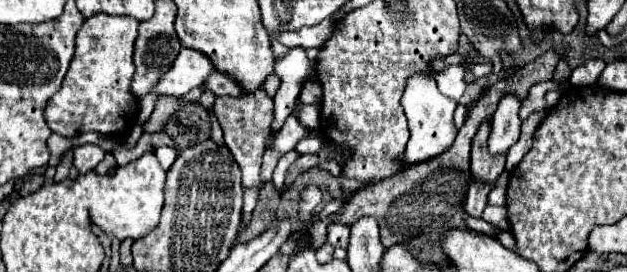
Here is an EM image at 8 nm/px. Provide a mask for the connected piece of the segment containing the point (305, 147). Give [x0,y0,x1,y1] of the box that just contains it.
[297,135,323,153]

